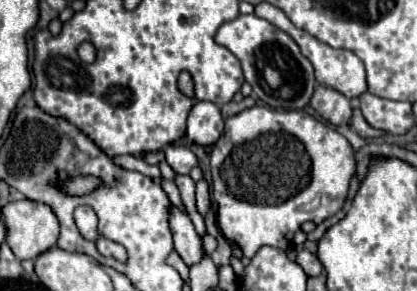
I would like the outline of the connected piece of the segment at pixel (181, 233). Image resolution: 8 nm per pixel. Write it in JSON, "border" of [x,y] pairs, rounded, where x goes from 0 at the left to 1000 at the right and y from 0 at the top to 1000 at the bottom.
{"border":[[[405,704],[405,780],[415,801],[420,863],[434,876],[434,890],[448,911],[477,904],[477,890],[487,883],[487,828],[472,808],[453,739],[420,704]]]}

